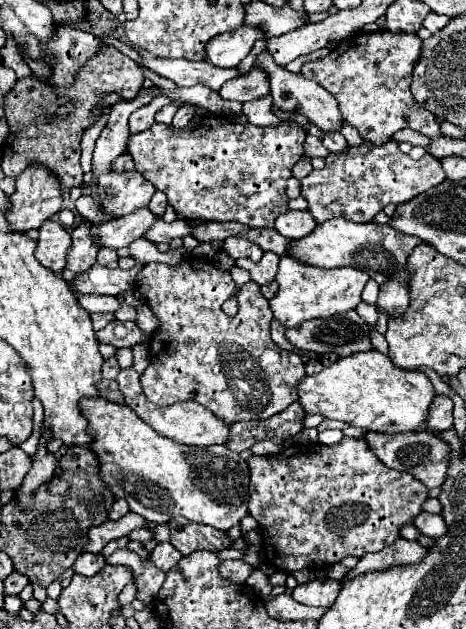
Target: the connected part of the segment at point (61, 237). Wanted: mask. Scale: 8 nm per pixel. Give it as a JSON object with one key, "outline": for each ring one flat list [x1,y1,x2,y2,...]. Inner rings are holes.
{"outline":[[49,219,39,229,39,245,35,249,35,257,43,267,51,269,53,273,61,273,65,269,69,245,69,233,57,221]]}

